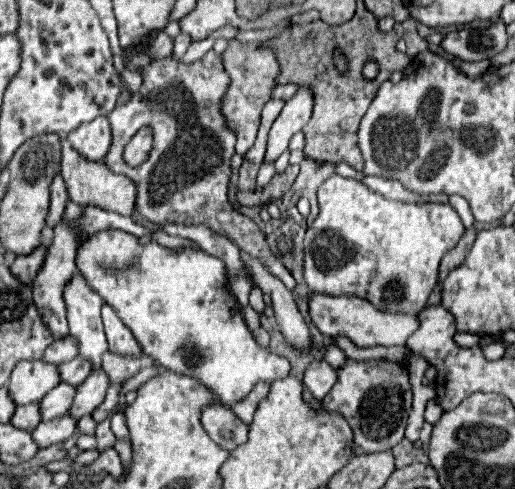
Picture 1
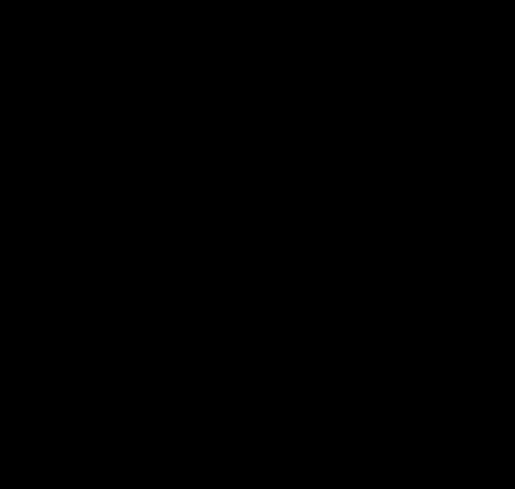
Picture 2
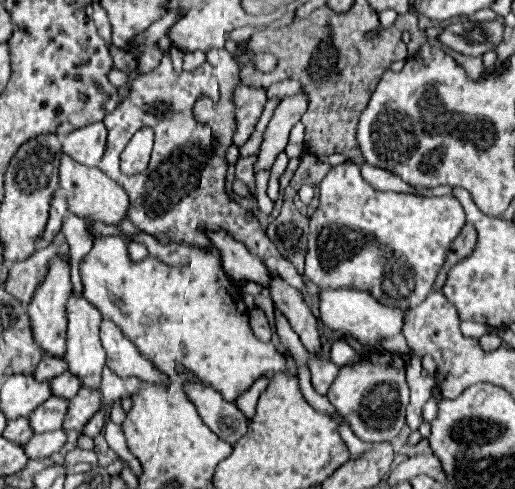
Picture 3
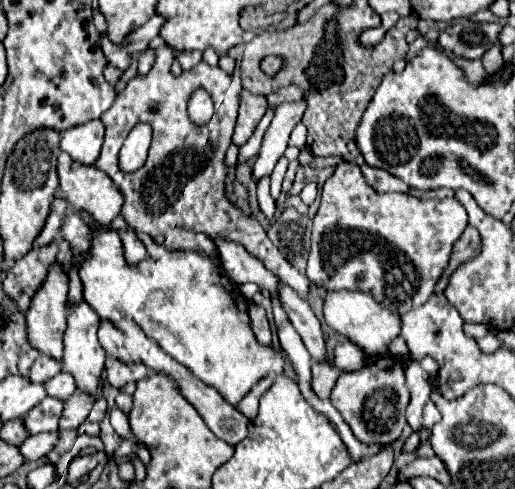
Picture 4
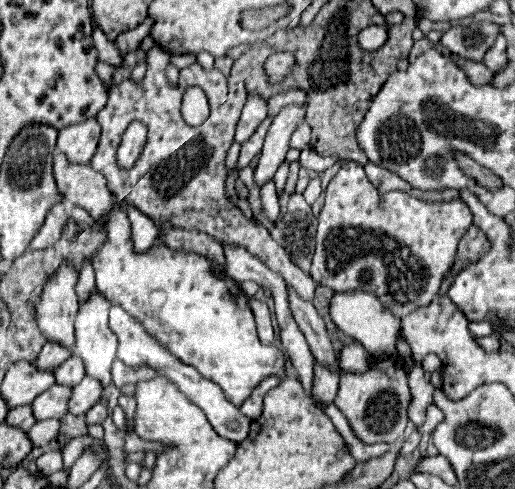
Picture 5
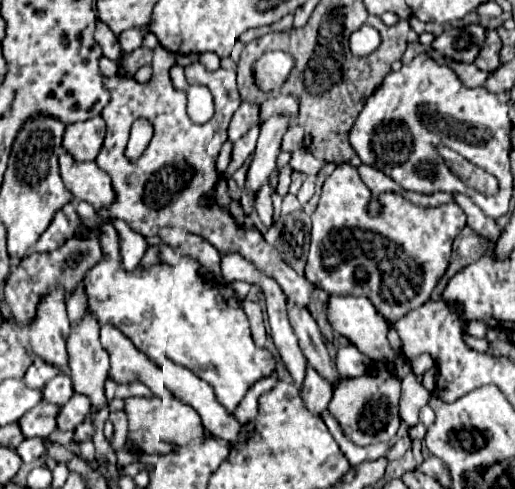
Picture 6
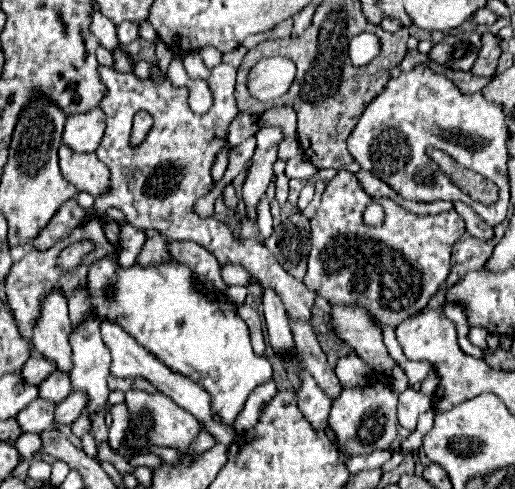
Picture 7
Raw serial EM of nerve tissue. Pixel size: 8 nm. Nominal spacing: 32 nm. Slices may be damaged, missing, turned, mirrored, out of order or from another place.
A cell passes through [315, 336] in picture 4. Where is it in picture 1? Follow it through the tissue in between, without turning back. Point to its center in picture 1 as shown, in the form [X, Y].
[291, 320]

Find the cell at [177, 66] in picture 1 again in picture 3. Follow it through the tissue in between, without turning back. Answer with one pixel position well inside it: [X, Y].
[179, 197]

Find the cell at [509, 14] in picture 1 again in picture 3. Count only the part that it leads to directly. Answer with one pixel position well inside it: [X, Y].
[502, 7]

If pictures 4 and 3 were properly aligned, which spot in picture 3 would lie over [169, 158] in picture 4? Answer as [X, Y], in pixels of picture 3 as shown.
[171, 159]

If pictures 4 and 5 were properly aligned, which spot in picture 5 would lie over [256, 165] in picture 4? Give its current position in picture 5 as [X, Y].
[260, 165]

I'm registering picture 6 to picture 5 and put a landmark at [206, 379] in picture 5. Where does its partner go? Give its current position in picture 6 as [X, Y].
[199, 380]

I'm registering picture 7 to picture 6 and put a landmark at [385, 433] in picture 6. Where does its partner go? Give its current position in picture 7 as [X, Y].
[384, 440]

